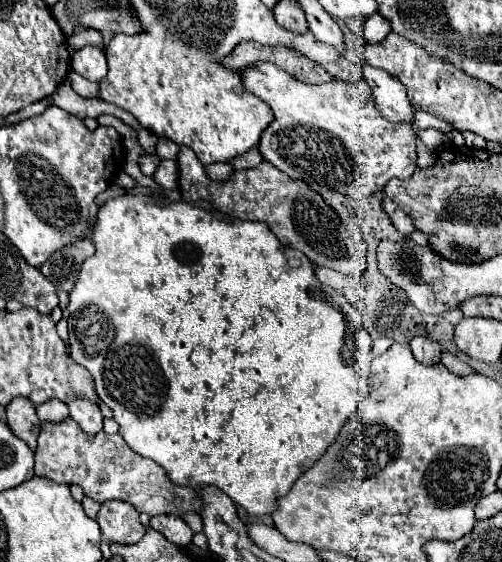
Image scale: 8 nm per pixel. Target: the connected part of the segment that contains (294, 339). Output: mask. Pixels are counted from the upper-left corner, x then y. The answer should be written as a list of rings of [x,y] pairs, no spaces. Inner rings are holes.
[[[129,193],[107,199],[99,207],[91,241],[95,245],[95,255],[83,261],[79,279],[69,293],[69,351],[73,361],[93,375],[99,399],[111,407],[113,419],[121,425],[121,437],[133,451],[143,457],[151,457],[157,465],[161,465],[173,483],[191,489],[217,485],[249,515],[271,513],[275,509],[275,499],[285,495],[295,479],[325,453],[345,421],[355,413],[359,401],[367,397],[367,375],[373,355],[365,353],[365,343],[359,335],[349,335],[353,337],[351,353],[355,355],[355,361],[351,363],[355,365],[349,365],[345,359],[343,367],[333,367],[333,289],[325,289],[315,277],[313,263],[309,263],[301,251],[281,245],[265,223],[233,219],[219,213],[205,201],[165,201],[163,197]]]

